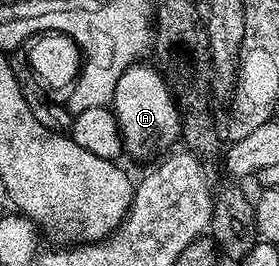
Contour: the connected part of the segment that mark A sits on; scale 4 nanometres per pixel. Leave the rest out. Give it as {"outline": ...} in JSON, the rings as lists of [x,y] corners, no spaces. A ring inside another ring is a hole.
{"outline":[[[137,63],[131,65],[118,79],[118,87],[114,91],[110,102],[111,108],[115,112],[116,121],[119,125],[120,136],[123,138],[123,148],[136,157],[144,157],[147,153],[156,153],[159,149],[168,151],[177,144],[181,136],[181,110],[178,108],[177,98],[172,98],[172,93],[168,90],[168,85],[164,82],[164,77],[156,69],[144,65],[148,63]]]}

